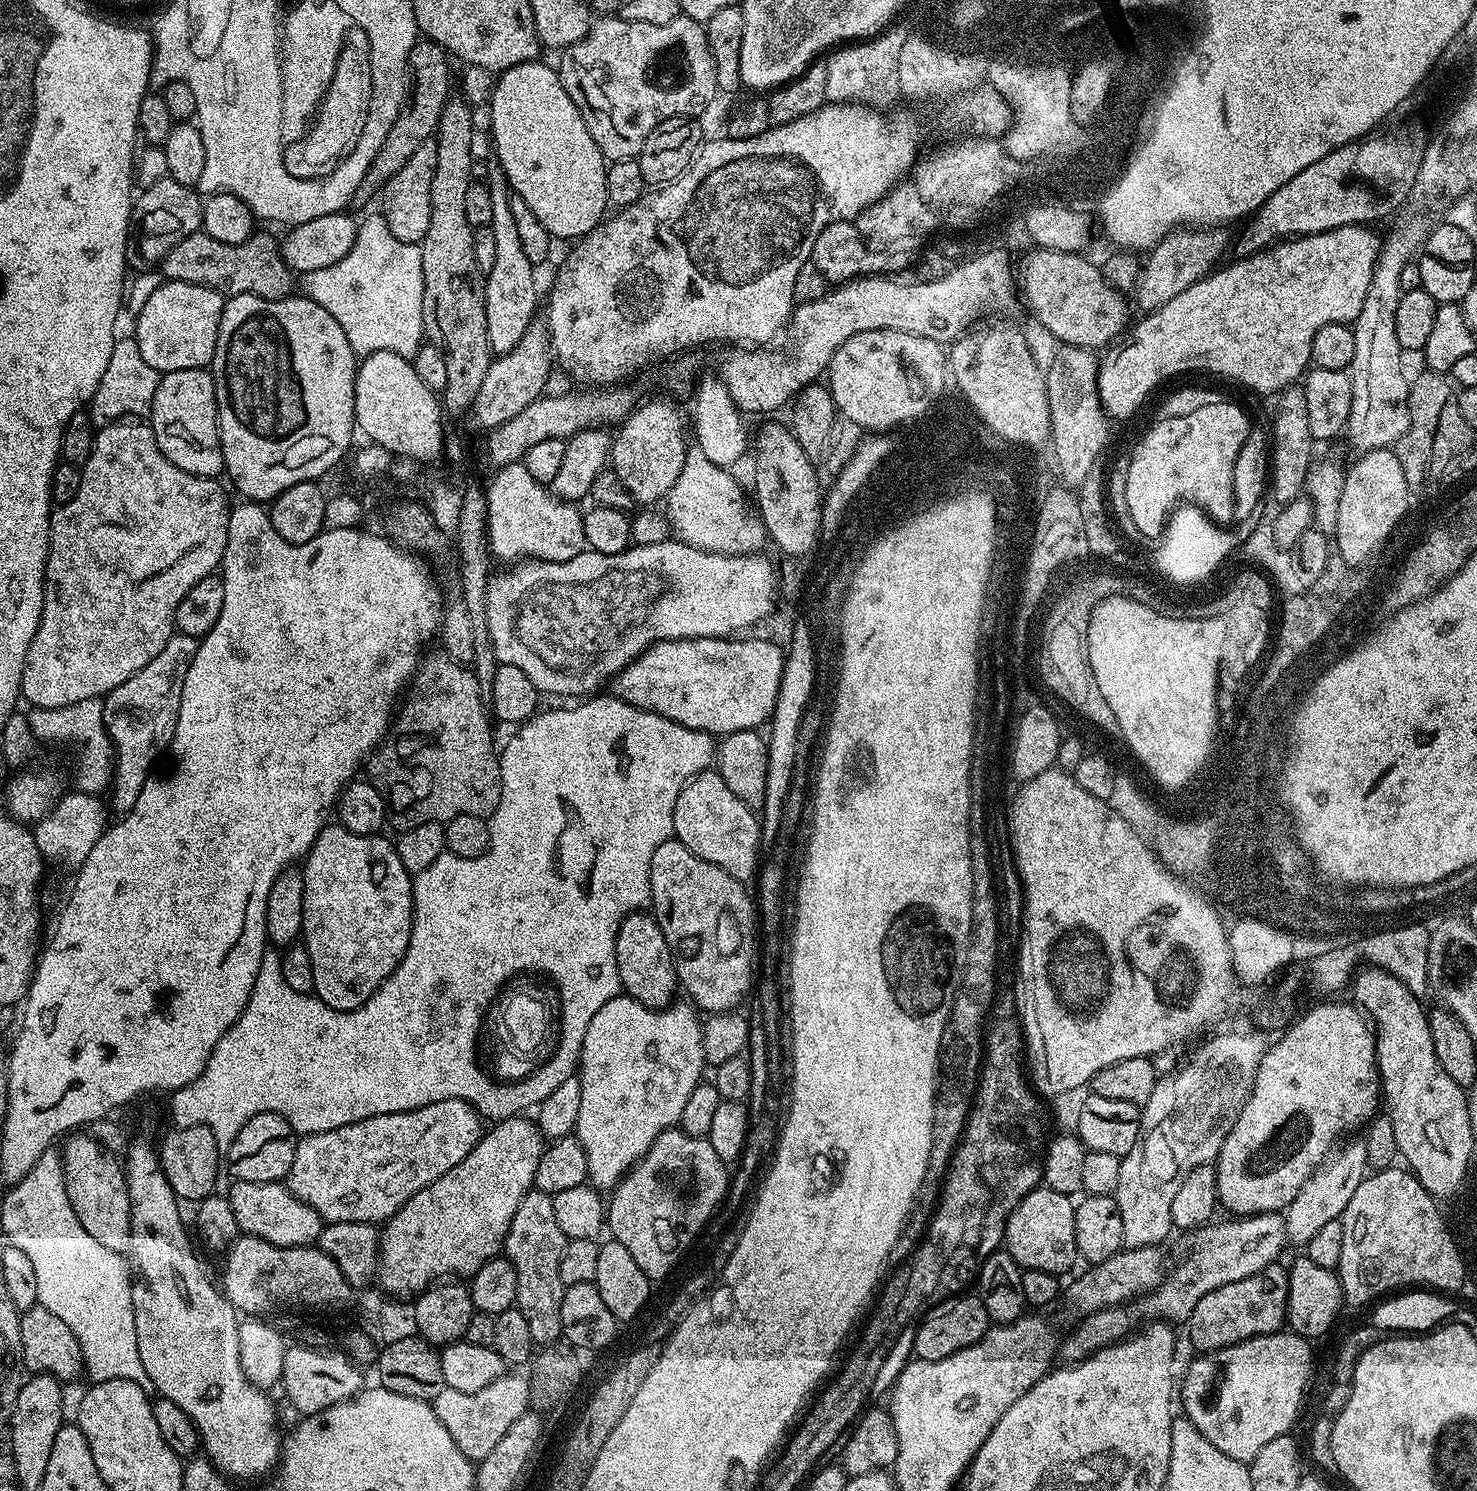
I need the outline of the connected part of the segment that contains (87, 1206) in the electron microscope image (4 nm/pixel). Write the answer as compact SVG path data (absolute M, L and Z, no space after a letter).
M91 1134L69 1135L63 1144L66 1194L70 1198L70 1206L74 1206L74 1214L78 1214L78 1222L82 1222L82 1230L97 1242L102 1242L107 1249L127 1253L130 1249L130 1194L121 1161L120 1164L116 1161L111 1147L101 1144Z

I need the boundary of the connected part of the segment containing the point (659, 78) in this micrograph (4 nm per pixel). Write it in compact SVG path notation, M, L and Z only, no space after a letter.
M608 14L597 19L592 29L578 42L559 53L560 81L570 94L570 102L578 106L586 130L594 138L605 161L637 159L652 131L670 118L686 116L703 117L703 112L718 96L714 58L710 54L705 25L689 16L674 18L666 26L654 26L650 22L630 22L618 14Z

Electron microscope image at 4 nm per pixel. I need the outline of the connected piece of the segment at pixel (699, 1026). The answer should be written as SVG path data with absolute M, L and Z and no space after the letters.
M621 994L615 996L610 1002L606 1002L606 1006L602 1006L602 1010L598 1010L598 1014L594 1014L594 1018L590 1018L590 1026L586 1026L586 1038L582 1042L582 1050L580 1051L580 1062L578 1065L578 1077L581 1084L581 1102L579 1103L578 1118L574 1135L578 1143L582 1146L582 1150L586 1154L586 1166L588 1167L588 1180L591 1187L597 1190L615 1189L616 1185L624 1179L629 1168L633 1164L637 1164L644 1155L650 1150L650 1146L654 1146L654 1142L663 1132L670 1128L675 1128L682 1118L682 1110L686 1107L686 1101L690 1099L690 1093L694 1091L694 1086L702 1083L700 1076L706 1069L706 1061L704 1059L704 1043L702 1042L702 1034L704 1026L701 1017L698 1015L697 1009L691 1003L673 1002L667 1008L647 1008L642 1006L642 1002L638 1002L632 996Z

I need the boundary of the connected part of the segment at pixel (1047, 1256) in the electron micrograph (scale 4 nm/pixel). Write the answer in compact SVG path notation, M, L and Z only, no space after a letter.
M1047 1186L1025 1191L1015 1201L1016 1209L1007 1213L1004 1221L1003 1247L1021 1269L1046 1270L1059 1277L1078 1264L1074 1242L1074 1214L1076 1204L1066 1192Z

